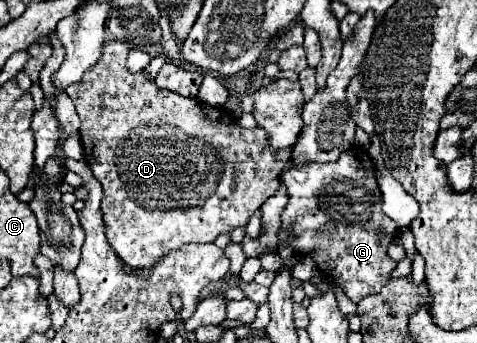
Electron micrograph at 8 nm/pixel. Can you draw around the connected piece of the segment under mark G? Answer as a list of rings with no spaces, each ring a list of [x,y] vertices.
[[[353,146],[345,150],[337,162],[287,166],[281,180],[287,186],[289,204],[281,214],[279,244],[285,232],[293,228],[293,250],[313,258],[319,270],[327,272],[355,304],[363,296],[379,292],[397,266],[397,262],[387,256],[387,246],[395,240],[393,232],[397,234],[397,224],[381,210],[375,166],[365,148]]]

